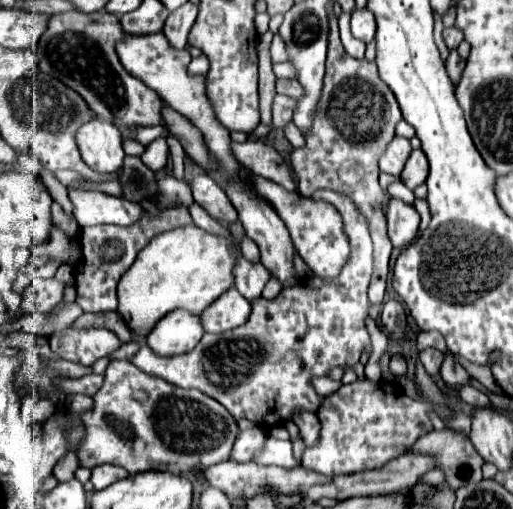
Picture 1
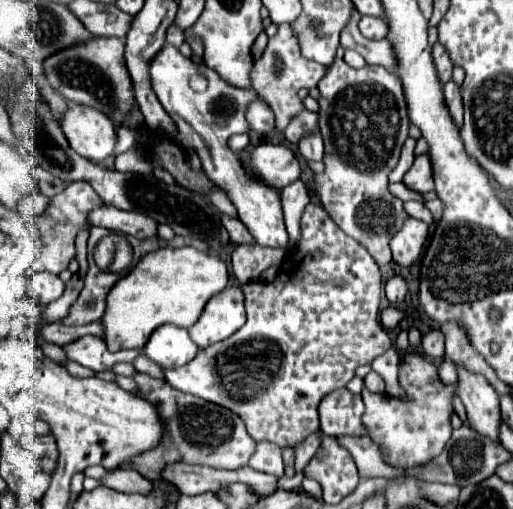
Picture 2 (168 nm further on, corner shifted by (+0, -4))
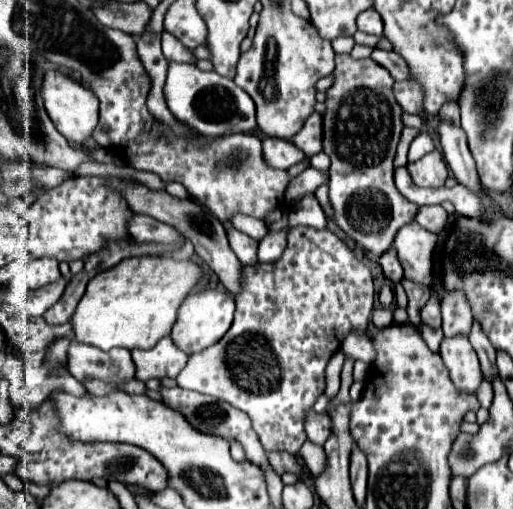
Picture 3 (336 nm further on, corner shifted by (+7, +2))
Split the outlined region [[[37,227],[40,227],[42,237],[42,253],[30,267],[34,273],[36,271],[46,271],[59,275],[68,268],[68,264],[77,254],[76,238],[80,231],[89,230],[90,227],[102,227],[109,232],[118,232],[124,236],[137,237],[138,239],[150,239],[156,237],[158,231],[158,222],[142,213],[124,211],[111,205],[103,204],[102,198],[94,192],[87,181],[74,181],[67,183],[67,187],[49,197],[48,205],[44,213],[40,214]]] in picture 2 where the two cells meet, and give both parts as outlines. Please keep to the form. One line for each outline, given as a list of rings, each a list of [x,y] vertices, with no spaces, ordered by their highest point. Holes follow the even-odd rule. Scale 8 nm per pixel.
[[[74,181],[67,183],[67,187],[54,195],[49,197],[48,205],[44,213],[40,214],[38,218],[37,227],[40,227],[40,235],[42,237],[42,253],[40,257],[34,261],[34,265],[30,267],[34,273],[36,271],[46,271],[59,275],[62,271],[68,268],[68,264],[77,254],[76,238],[80,231],[89,230],[89,213],[97,207],[103,205],[102,198],[94,192],[91,185],[87,181]]]
[[[105,204],[93,209],[89,213],[88,221],[90,227],[102,227],[109,232],[118,232],[138,239],[156,237],[158,231],[158,222],[155,219]]]

